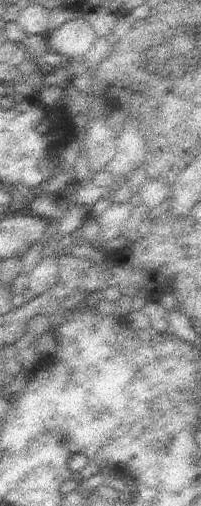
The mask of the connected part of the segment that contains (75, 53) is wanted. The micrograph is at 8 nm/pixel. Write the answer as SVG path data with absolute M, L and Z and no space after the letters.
M73 17L47 35L49 49L71 60L80 60L95 45L98 35L84 17Z

